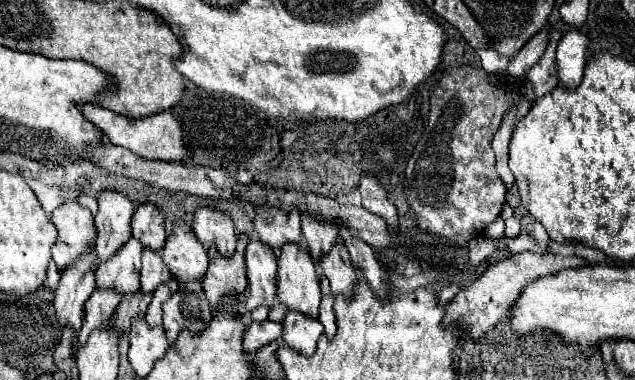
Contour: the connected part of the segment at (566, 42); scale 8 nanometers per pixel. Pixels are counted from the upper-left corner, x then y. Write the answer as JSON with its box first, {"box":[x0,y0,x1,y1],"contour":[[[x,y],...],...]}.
{"box":[556,30,588,88],"contour":[[[570,30],[562,36],[558,50],[556,50],[556,70],[558,80],[564,88],[576,88],[582,80],[582,70],[586,66],[586,48],[588,48],[588,36]]]}

